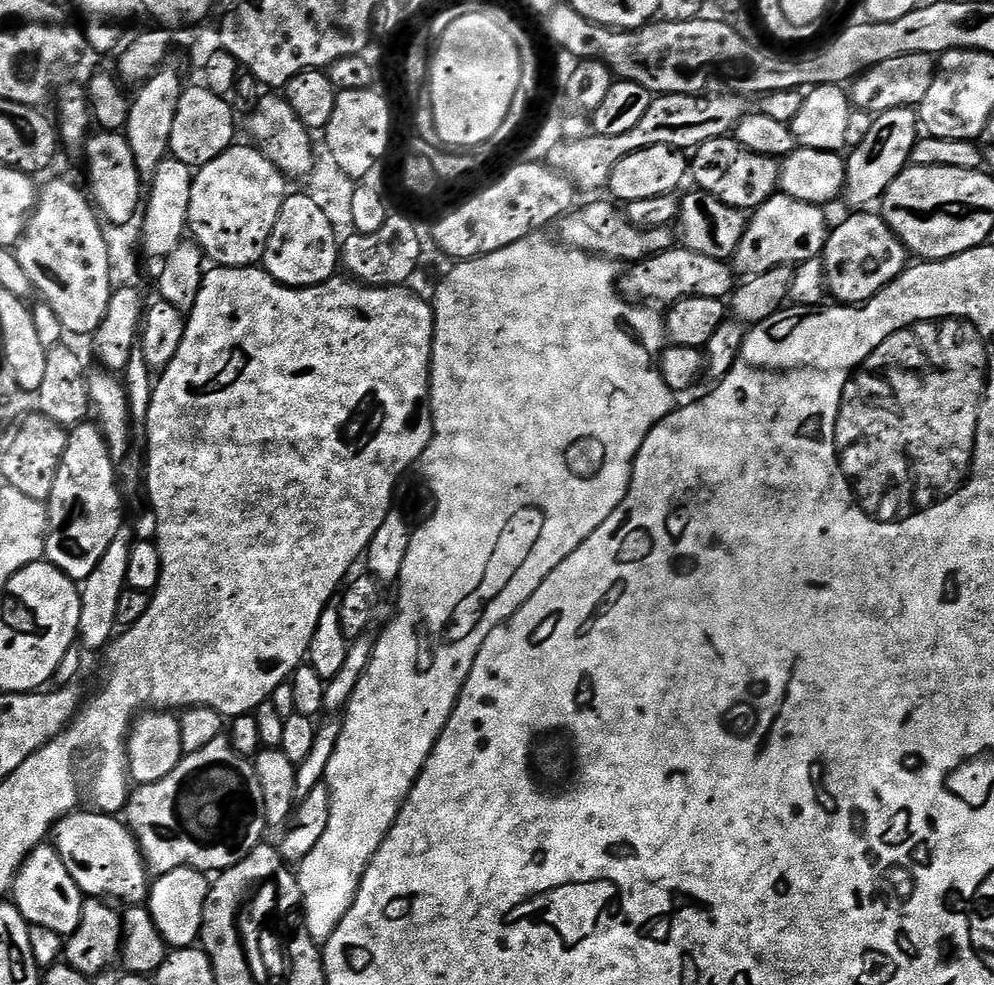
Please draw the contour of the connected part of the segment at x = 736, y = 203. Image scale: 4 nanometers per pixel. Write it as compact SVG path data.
M731 135L719 136L705 144L699 144L690 156L690 176L696 179L695 187L701 192L714 194L726 206L741 210L754 210L780 187L781 161L774 156L763 156L746 150Z

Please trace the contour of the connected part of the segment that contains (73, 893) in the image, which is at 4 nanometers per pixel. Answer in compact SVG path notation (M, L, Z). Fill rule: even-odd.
M41 846L24 861L16 881L12 884L11 899L31 926L46 926L54 930L54 934L62 937L73 936L78 930L84 901L84 891L70 878L70 870L66 870L66 862L62 862L55 847Z

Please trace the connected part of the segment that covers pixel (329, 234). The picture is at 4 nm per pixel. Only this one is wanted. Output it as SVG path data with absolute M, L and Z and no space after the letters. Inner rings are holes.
M289 194L266 242L262 267L286 288L313 288L333 279L341 267L342 245L334 238L334 228L321 207L307 194Z

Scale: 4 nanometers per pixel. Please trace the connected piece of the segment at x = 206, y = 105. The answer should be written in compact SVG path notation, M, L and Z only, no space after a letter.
M205 86L185 87L178 102L178 115L174 117L174 131L170 133L171 155L186 162L189 168L198 170L233 147L237 139L235 119L233 105L225 97L212 93Z

